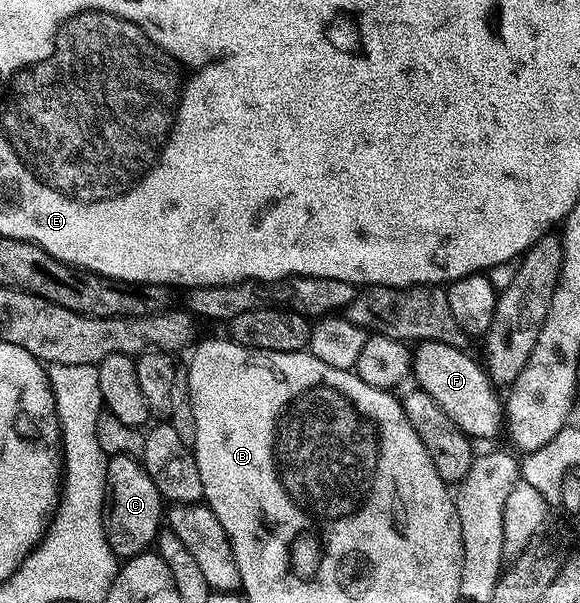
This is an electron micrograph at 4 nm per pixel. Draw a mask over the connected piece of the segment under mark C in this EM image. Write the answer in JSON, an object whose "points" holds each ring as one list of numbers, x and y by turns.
{"points":[[130,455,111,456,106,481,108,485,104,504,104,532,117,560,127,561,155,544,156,536,162,530,166,503,139,458]]}

